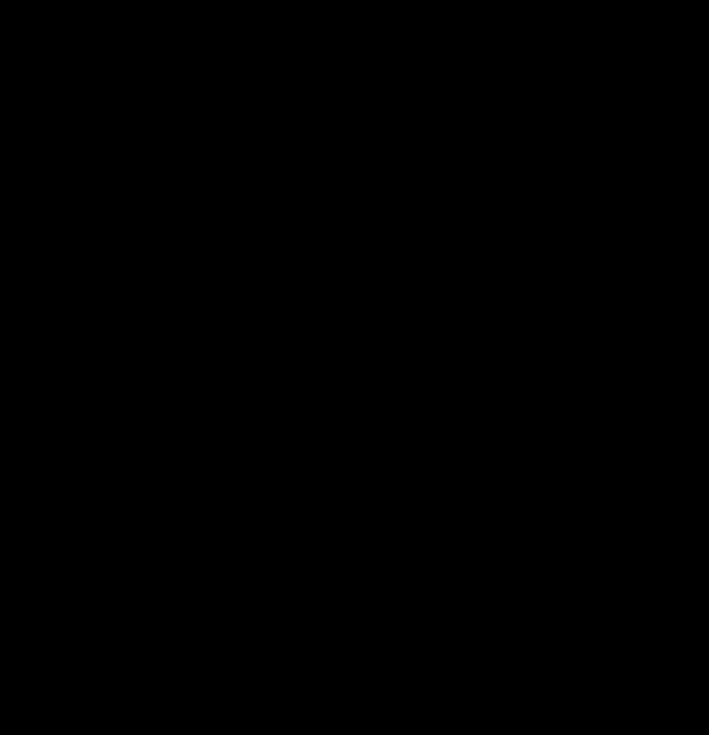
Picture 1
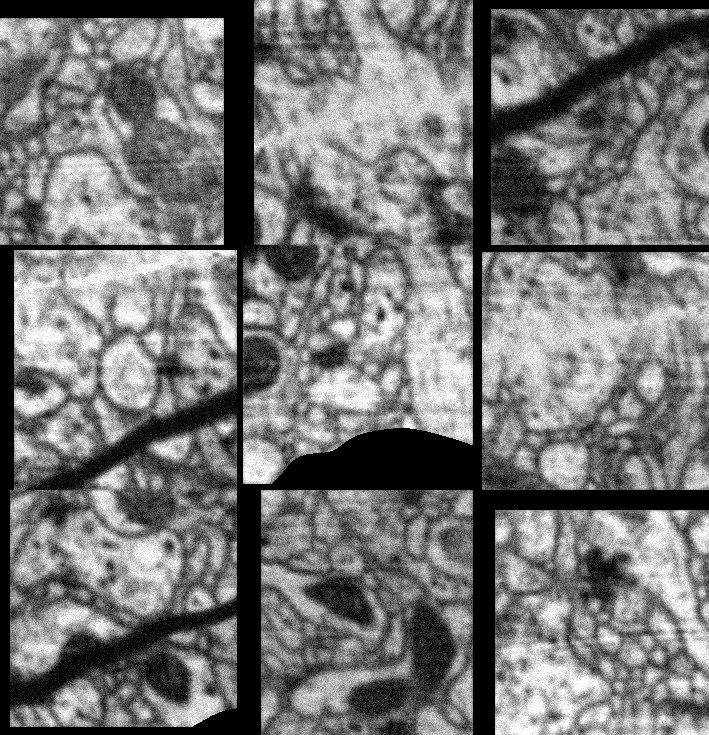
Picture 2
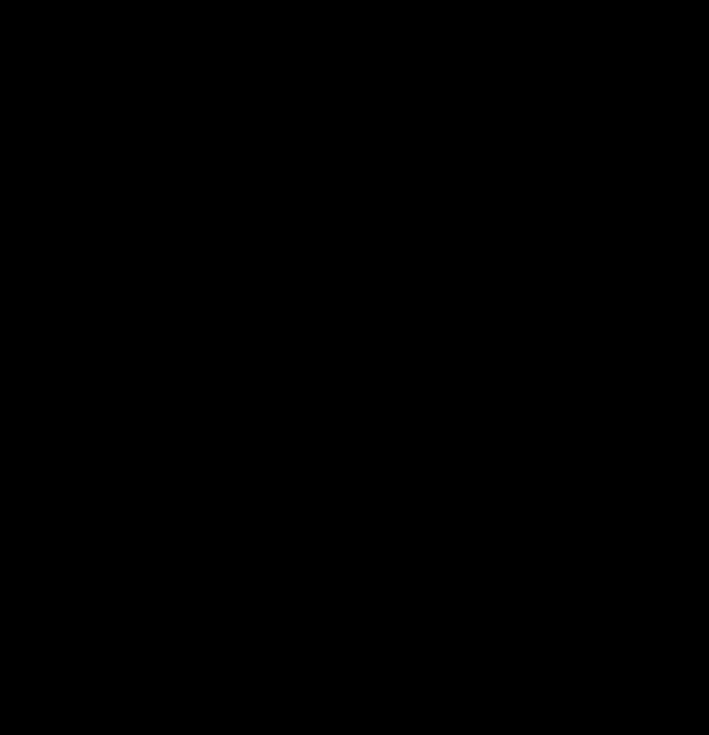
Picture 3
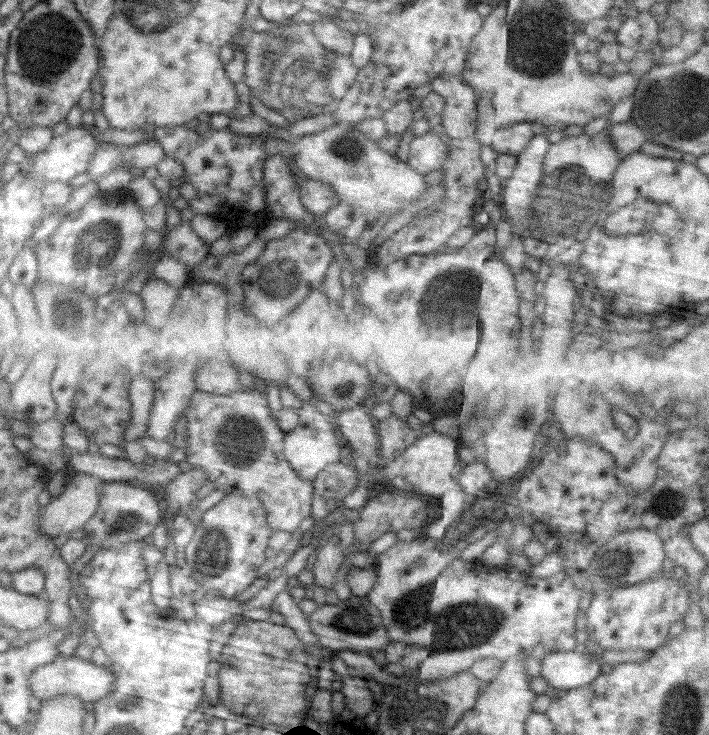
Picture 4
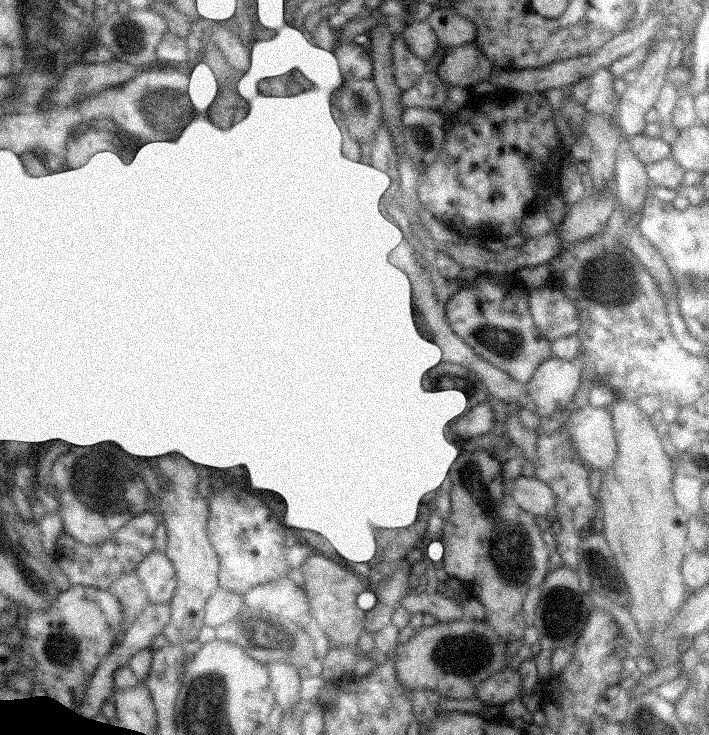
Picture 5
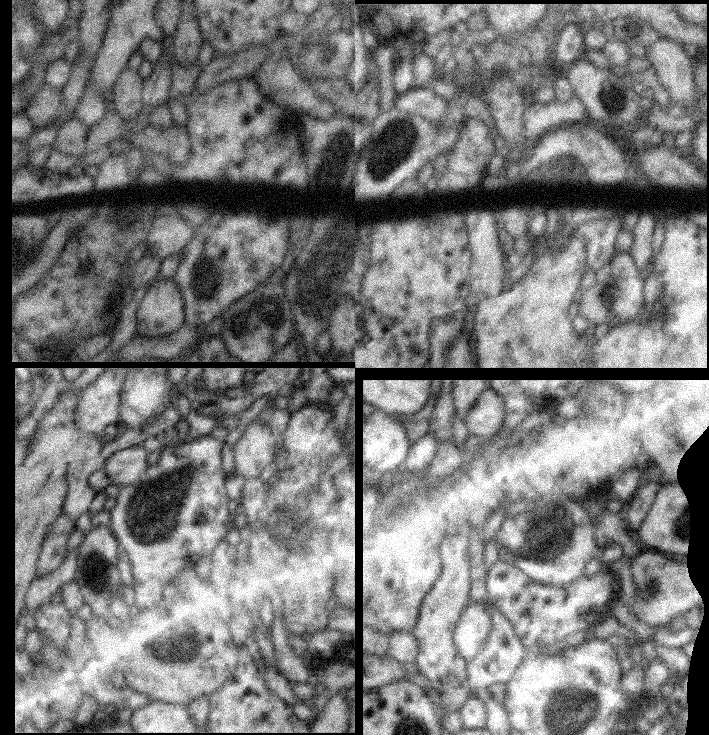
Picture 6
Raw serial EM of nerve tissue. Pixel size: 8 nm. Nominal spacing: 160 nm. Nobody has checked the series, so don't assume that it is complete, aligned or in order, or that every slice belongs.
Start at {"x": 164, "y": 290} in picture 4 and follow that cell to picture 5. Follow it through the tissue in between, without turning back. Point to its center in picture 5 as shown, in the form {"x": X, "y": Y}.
{"x": 555, "y": 318}

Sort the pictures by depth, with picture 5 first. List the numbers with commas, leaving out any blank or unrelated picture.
5, 6, 2, 4

